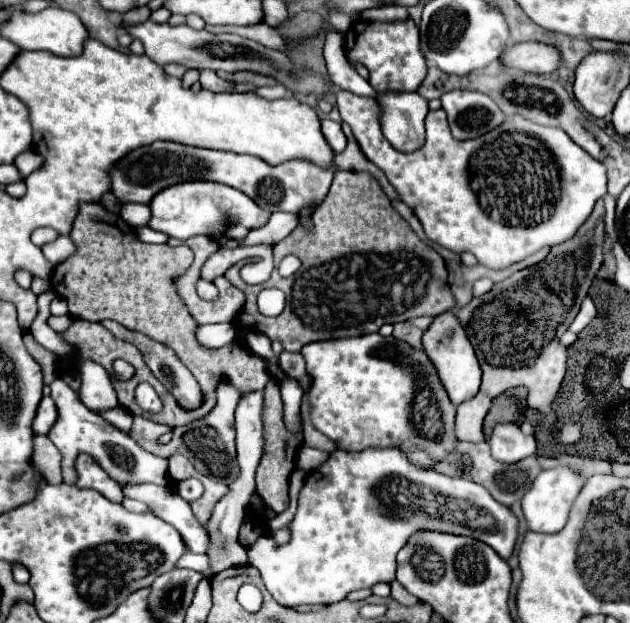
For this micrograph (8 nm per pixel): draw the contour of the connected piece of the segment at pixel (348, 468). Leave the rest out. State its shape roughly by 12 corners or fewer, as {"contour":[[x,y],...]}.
{"contour":[[392,449],[306,473],[292,539],[248,565],[284,607],[396,579],[418,531],[502,559],[518,519]]}

